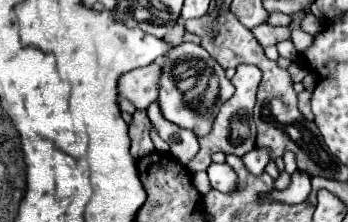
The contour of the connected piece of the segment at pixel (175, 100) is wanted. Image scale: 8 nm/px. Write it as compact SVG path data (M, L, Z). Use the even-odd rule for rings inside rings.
M184 42L180 46L174 46L166 54L166 60L162 64L162 74L160 74L160 96L158 96L158 104L166 120L178 124L180 128L192 130L196 136L204 136L210 132L212 122L218 114L218 108L232 94L234 94L234 86L224 76L224 70L220 68L220 64L202 46ZM212 84L216 86L216 94L210 88Z

